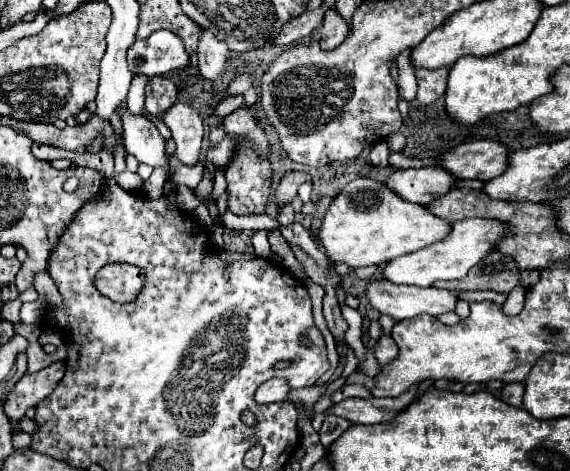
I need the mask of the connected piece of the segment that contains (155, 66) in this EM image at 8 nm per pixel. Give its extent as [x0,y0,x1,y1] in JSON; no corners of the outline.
[127,30,189,76]

